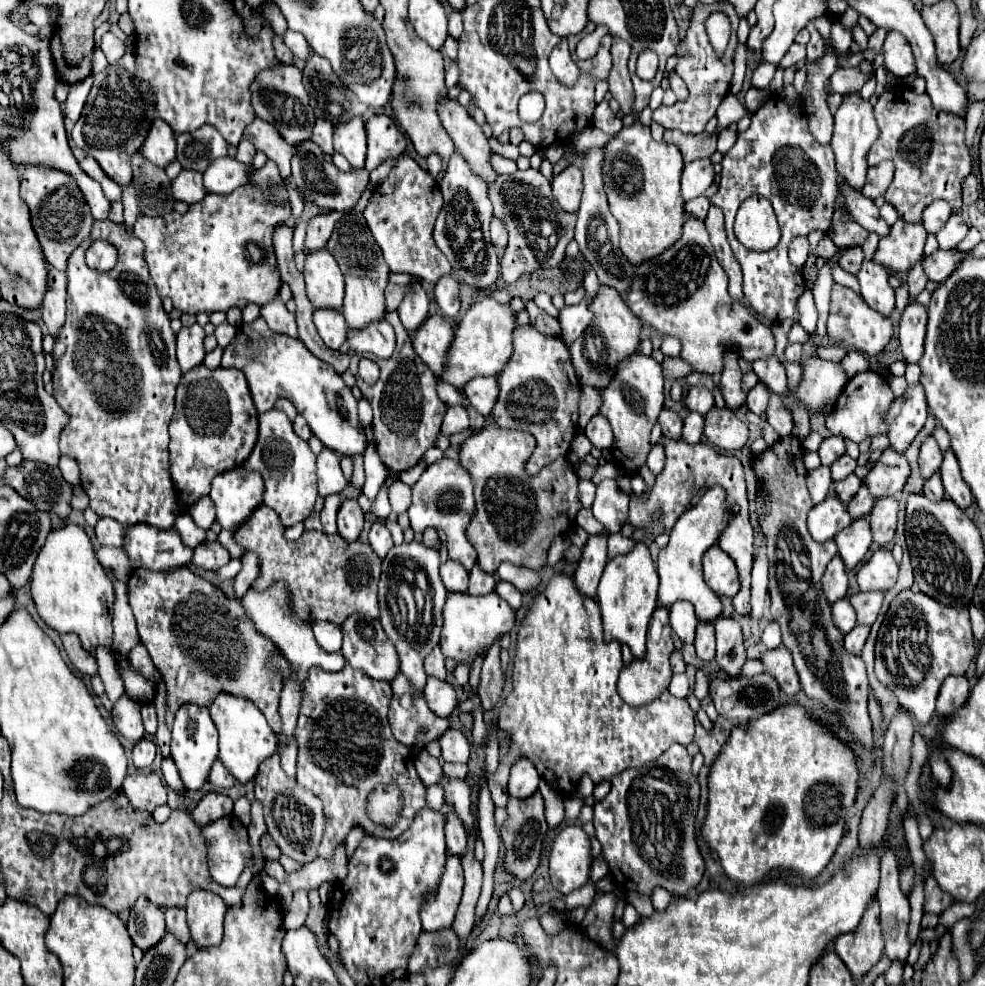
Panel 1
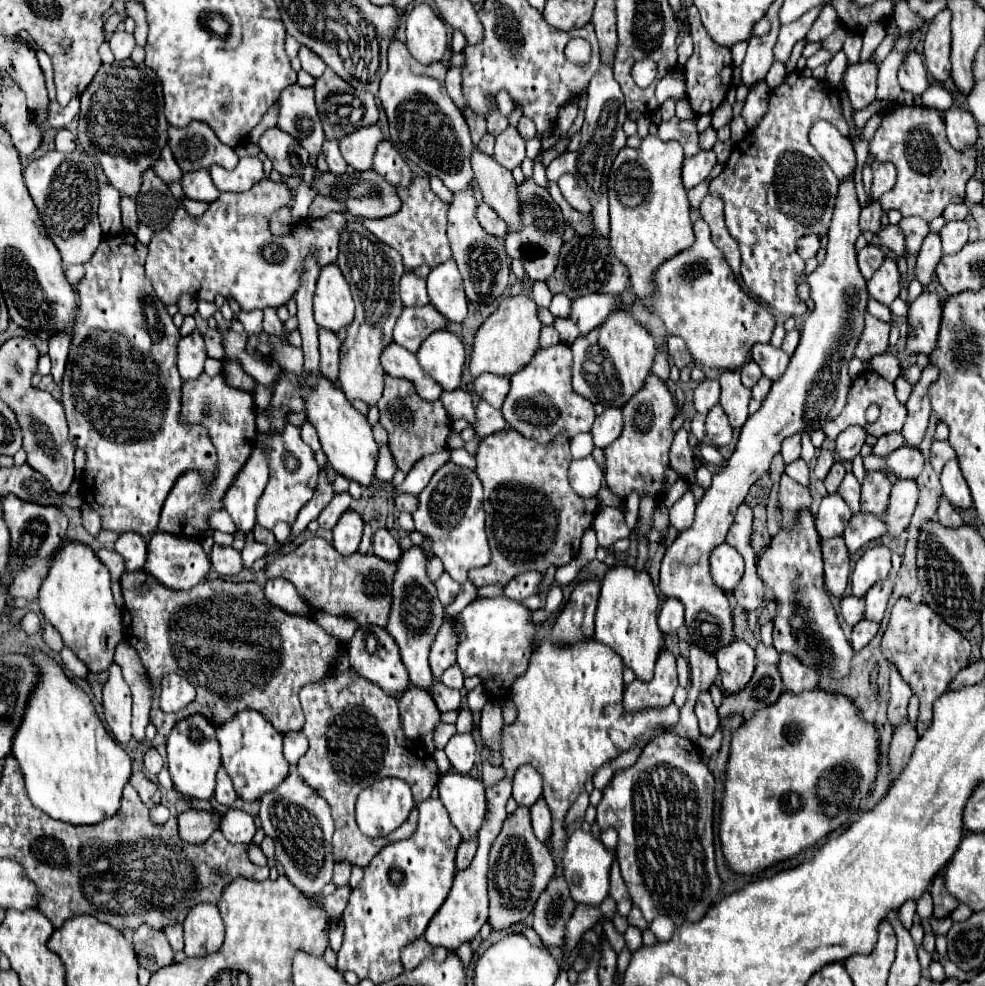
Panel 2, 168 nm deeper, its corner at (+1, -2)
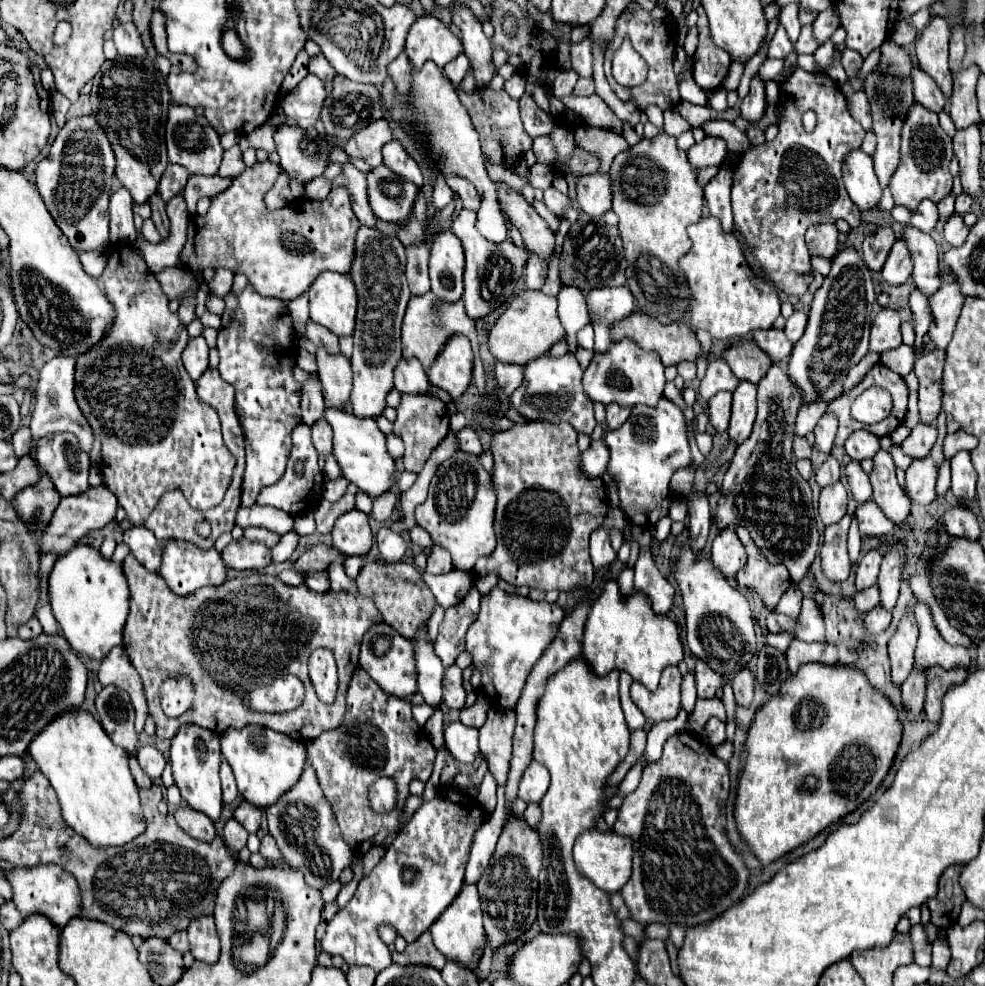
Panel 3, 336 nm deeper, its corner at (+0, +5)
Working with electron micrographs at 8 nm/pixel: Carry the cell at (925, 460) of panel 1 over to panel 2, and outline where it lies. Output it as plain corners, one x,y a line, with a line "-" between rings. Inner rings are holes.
933,441
933,447
931,447
931,465
933,465
933,469
937,473
941,473
943,465
949,459
953,459
953,457
957,457
957,453
955,453
955,449
947,441

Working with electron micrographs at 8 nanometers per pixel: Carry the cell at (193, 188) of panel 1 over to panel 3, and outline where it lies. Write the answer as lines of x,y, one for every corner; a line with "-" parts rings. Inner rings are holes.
198,174
190,176
190,180
184,188
184,199
189,214
196,214
197,202
201,197
213,198
222,190
226,190
230,186
230,182
232,182
230,178
222,178
222,176
198,176

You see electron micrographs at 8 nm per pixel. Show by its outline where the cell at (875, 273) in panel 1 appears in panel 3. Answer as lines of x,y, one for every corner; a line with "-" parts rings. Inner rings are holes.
896,240
890,254
888,254
888,260
882,268
882,278
890,284
890,286
900,286
904,284
912,274
912,260
910,260
910,252
908,248
904,246
902,240

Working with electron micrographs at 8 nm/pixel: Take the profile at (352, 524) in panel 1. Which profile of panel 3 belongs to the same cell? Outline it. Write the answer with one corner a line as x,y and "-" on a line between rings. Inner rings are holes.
350,510
346,516
340,516
332,528
332,544
344,556
366,554
372,546
372,530
368,516
360,510

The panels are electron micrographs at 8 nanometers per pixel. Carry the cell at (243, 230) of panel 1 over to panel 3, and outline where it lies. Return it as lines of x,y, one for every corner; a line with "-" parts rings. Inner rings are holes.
270,160
256,162
252,168
246,168
246,172
242,172
238,178
234,178
230,188
226,188
224,192
214,196
212,204
208,208
208,214
202,218
204,222
198,224
198,222
190,220
188,240
180,252
178,262
182,266
188,264
184,268
198,270
200,274
206,268
212,268
212,270
228,268
234,274
244,274
260,296
278,298
284,302
290,302
290,300
298,298
300,294
304,294
310,288
310,284
314,282
314,278
324,270
348,274
350,262
354,258
354,236
356,236
356,230
360,224
360,220
352,212
348,190
342,186
334,188
326,200
316,202
316,212
314,210
304,212
306,208
302,208
300,214
298,212
270,212
270,218
268,218
264,194
276,182
278,168
280,166

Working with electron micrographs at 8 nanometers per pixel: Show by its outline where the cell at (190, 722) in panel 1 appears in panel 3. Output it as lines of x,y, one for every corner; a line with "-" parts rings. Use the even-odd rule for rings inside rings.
186,724
186,728
180,728
178,734
172,738
170,766
174,772
174,782
180,788
180,794
188,802
188,806
204,812
216,822
222,810
222,790
220,790
220,778
218,778
218,766
220,766
218,734
198,724

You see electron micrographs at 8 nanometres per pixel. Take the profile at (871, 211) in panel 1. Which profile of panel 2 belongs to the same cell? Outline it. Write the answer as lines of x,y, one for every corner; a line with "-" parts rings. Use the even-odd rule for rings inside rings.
887,225
887,227
881,227
879,231
877,231
877,235
879,235
879,239
883,241
883,245
889,249
889,251
893,251
895,255
899,255
899,257
907,257
905,253
905,235
903,235
903,231
901,231
901,227
899,225

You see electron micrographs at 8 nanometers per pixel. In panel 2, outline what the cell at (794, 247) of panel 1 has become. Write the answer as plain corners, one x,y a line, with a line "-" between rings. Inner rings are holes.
805,235
805,237
801,237
797,241
797,251
799,251
799,255
805,261
811,259
811,257
815,257
819,249
821,249
821,245
819,245
819,237
817,235

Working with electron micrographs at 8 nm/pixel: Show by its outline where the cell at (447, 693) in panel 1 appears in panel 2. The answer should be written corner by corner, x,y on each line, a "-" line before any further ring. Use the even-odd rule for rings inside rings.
435,685
435,705
441,713
457,711
459,703
461,703
461,695
457,689
451,689
445,685

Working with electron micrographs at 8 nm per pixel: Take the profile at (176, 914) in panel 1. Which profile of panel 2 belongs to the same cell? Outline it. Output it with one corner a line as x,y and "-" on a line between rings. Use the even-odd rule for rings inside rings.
167,927
165,935
169,939
169,945
173,951
181,951
183,949
183,927

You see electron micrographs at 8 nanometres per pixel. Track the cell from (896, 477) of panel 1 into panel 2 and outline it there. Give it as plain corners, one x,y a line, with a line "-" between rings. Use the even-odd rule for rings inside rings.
903,445
903,447
895,449
895,451
887,457
887,463
889,463
889,467
897,473
899,479
917,479
919,473
921,473
921,469
923,469
925,457
923,457
923,453
919,451
919,447

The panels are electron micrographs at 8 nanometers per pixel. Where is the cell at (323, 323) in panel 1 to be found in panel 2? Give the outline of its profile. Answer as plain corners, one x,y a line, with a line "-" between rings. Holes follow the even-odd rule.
319,331
319,351
321,351
321,375
329,379
333,385
337,385
341,341
331,331

